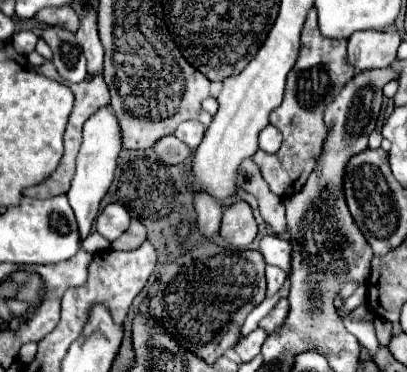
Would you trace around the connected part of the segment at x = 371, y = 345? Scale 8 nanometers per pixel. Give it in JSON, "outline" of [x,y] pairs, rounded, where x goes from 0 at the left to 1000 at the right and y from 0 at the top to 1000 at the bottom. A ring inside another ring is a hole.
{"outline":[[[845,855],[845,871],[850,871],[850,882],[885,914],[885,925],[889,925],[909,952],[919,952],[919,946],[934,941],[934,919],[929,919],[929,909],[924,909],[924,898],[919,898],[914,866],[865,866],[865,860]]]}

